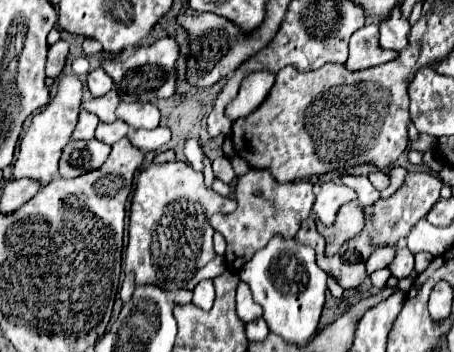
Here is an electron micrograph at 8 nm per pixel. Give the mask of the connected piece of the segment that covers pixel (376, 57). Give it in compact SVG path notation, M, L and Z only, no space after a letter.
M367 24L363 28L359 28L349 42L349 60L345 62L345 66L349 70L363 70L363 68L371 68L377 64L385 64L391 62L399 56L399 52L395 50L385 50L379 46L379 30L375 24Z

